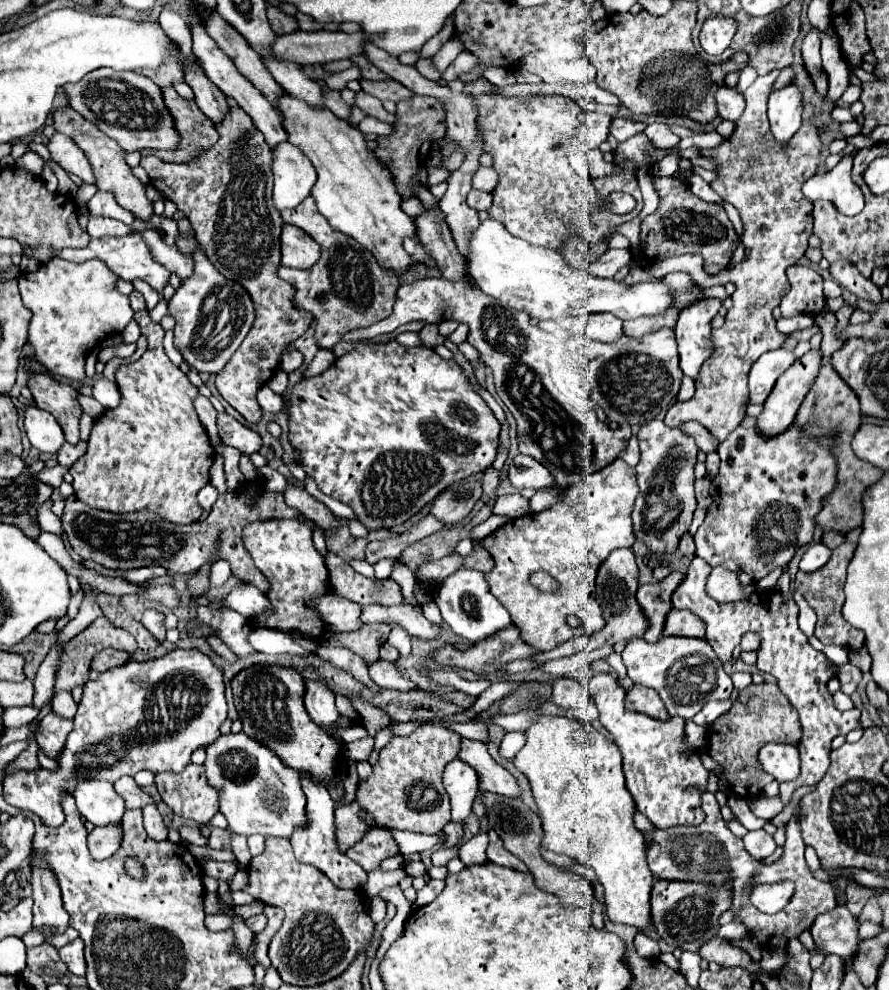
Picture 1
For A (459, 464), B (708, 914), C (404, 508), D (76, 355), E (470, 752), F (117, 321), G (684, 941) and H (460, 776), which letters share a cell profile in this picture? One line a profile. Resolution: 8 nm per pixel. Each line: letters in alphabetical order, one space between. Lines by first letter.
A C
B G
D F
E
H

